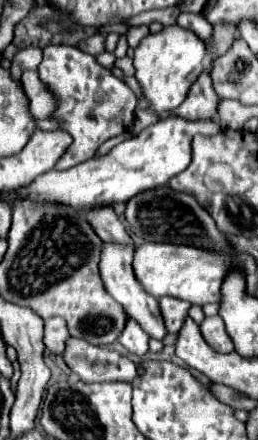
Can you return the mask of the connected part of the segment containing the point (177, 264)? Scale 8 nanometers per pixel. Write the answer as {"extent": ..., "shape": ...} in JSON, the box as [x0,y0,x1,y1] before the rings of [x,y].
{"extent":[133,243,231,305],"shape":[[[143,243],[135,247],[133,271],[141,287],[153,297],[177,297],[191,305],[219,303],[221,283],[231,269],[231,257],[217,251],[201,251],[197,247],[173,245],[173,243]]]}

